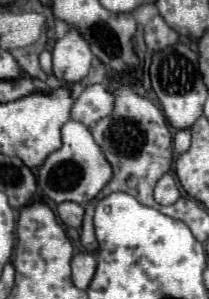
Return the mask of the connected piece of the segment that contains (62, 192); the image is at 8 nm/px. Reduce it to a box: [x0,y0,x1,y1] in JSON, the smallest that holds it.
[38,119,112,205]

